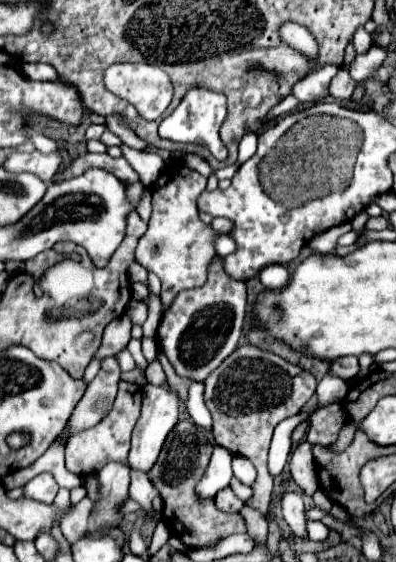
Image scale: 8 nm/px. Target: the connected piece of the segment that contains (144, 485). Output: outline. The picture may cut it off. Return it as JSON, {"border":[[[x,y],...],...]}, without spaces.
{"border":[[[130,468],[131,482],[129,486],[130,499],[138,501],[142,505],[142,509],[146,509],[147,513],[151,513],[152,519],[159,523],[162,519],[161,513],[154,510],[152,505],[152,499],[158,495],[158,491],[154,489],[154,485],[150,483],[148,475],[140,471],[136,471]]]}

